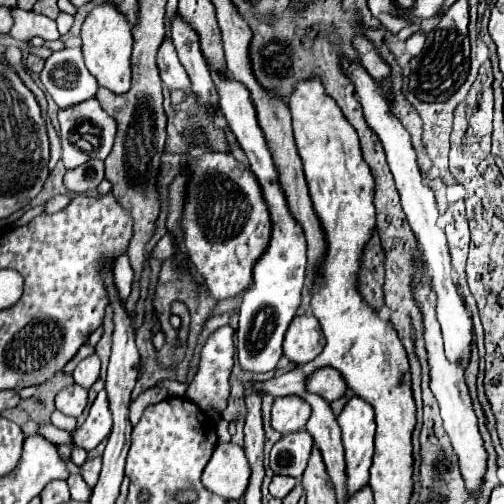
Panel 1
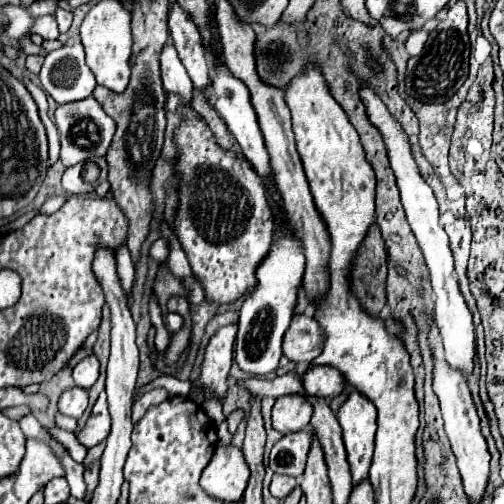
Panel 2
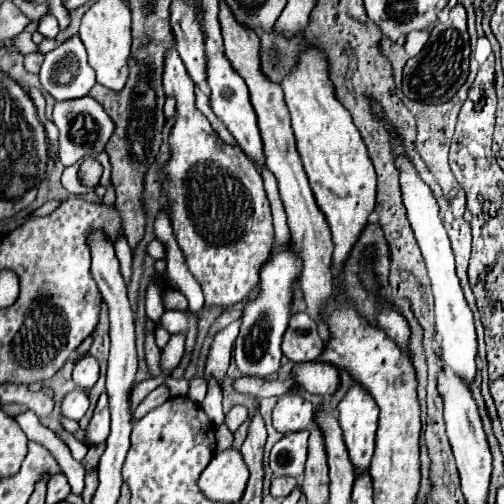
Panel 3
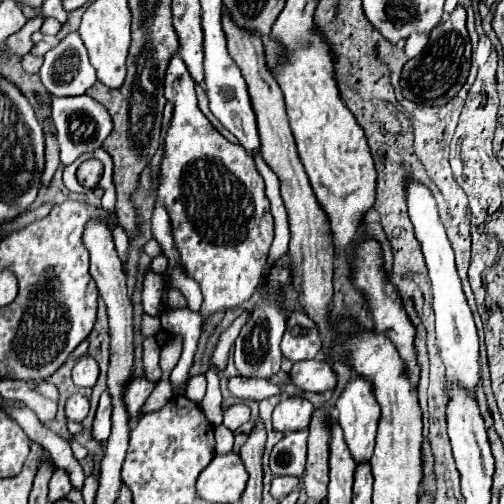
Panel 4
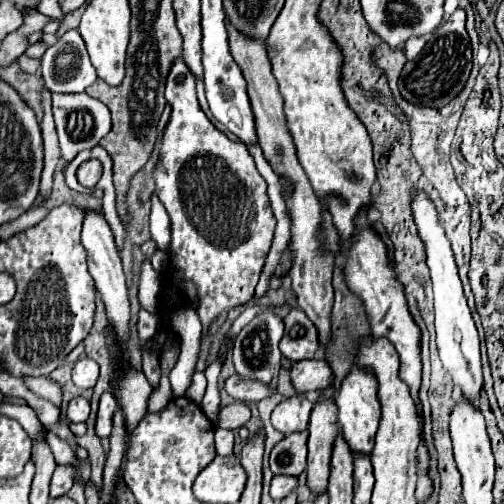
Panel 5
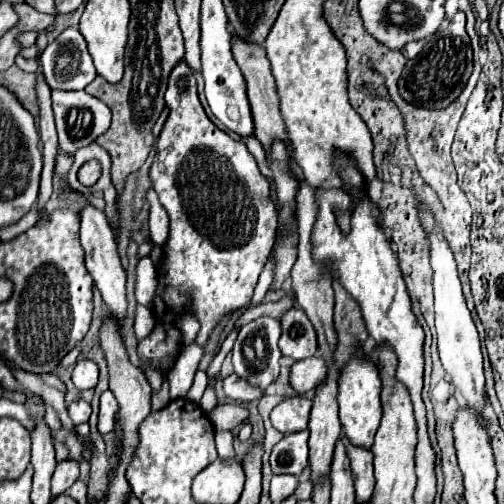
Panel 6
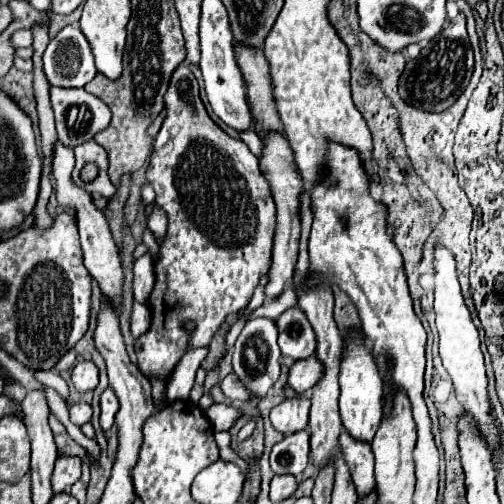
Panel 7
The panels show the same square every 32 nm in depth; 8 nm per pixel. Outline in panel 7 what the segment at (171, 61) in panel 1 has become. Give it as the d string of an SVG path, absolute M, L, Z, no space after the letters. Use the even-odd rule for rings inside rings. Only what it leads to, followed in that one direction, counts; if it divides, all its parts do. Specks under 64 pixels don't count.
M182 64L176 68L164 102L166 118L152 144L146 180L156 192L156 206L168 216L168 230L164 238L158 240L160 250L154 260L156 282L148 298L152 324L134 342L134 350L140 372L148 378L160 378L166 382L188 350L208 346L222 322L230 314L238 314L248 306L260 278L266 276L272 264L276 208L268 182L258 170L258 158L242 140L230 138L214 124L200 100L198 80L188 66ZM188 322L194 322L192 332L186 330Z

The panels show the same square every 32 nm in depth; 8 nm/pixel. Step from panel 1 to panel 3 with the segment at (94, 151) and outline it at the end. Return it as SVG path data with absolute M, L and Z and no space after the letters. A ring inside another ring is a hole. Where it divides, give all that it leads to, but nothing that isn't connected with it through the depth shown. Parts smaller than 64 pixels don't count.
M82 96L80 100L60 100L60 102L56 102L52 122L60 130L58 160L64 166L78 162L82 156L94 156L94 154L102 152L110 134L114 132L114 122L104 112L104 108L90 96Z

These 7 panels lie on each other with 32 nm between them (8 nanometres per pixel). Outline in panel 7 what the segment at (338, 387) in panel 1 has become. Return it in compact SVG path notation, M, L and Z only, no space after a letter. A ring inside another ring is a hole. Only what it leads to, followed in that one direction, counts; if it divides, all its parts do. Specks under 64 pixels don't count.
M310 356L310 358L304 358L304 360L298 360L290 366L290 374L288 374L288 384L298 392L302 394L304 390L312 388L320 376L322 376L322 366L320 366L320 360L316 356Z

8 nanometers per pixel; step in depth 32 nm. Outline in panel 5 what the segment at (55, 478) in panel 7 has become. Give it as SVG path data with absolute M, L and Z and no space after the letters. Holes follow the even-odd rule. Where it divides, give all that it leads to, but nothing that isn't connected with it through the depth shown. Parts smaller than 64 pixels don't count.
M60 464L52 476L52 482L50 482L50 496L58 498L58 496L66 494L72 488L74 478L76 478L76 466L74 464Z

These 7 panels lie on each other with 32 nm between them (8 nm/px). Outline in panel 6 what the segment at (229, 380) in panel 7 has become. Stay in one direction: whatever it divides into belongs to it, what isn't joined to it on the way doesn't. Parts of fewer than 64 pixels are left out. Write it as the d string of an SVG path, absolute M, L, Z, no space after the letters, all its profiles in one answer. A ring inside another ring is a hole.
M230 374L228 378L224 378L222 384L224 384L226 396L238 402L250 402L250 400L258 400L264 396L258 388L250 388L250 384L240 380L236 374Z

